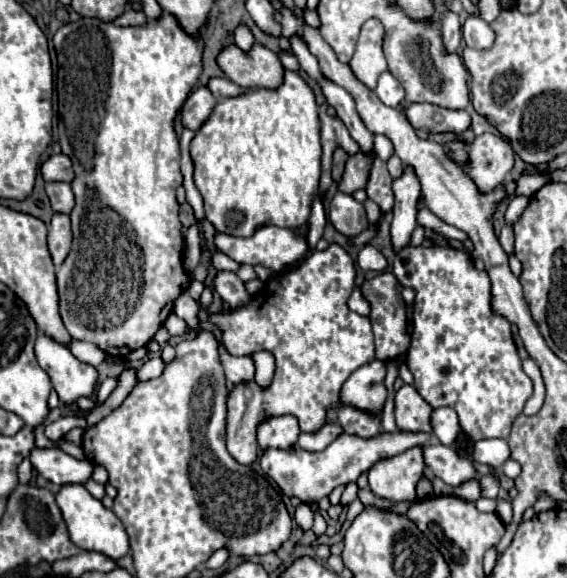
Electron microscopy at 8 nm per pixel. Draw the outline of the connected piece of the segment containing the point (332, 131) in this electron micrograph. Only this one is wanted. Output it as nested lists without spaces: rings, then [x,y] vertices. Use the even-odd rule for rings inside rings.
[[[327,106],[319,108],[319,120],[321,120],[321,146],[323,146],[323,170],[321,170],[321,180],[319,180],[319,196],[323,200],[327,188],[331,186],[331,162],[333,162],[333,152],[337,148],[343,148],[349,155],[359,151],[357,142],[353,142],[349,130],[337,116],[327,116]]]

